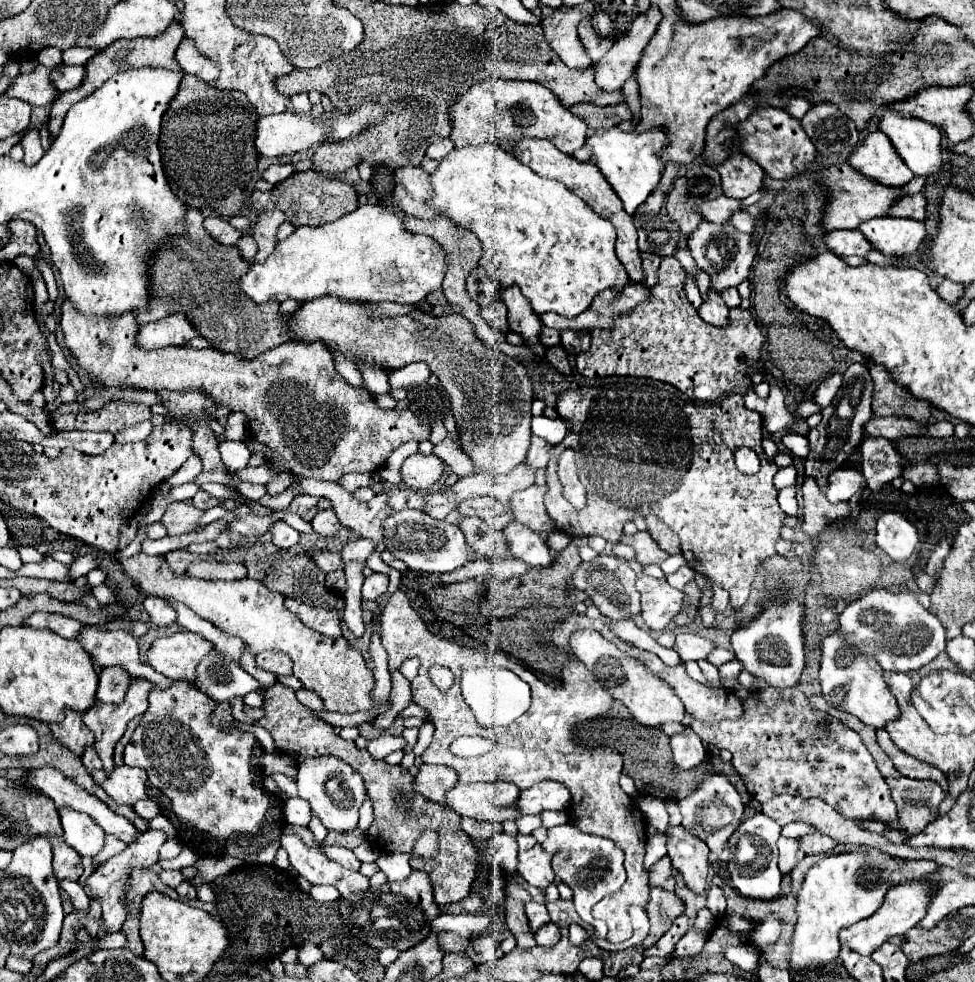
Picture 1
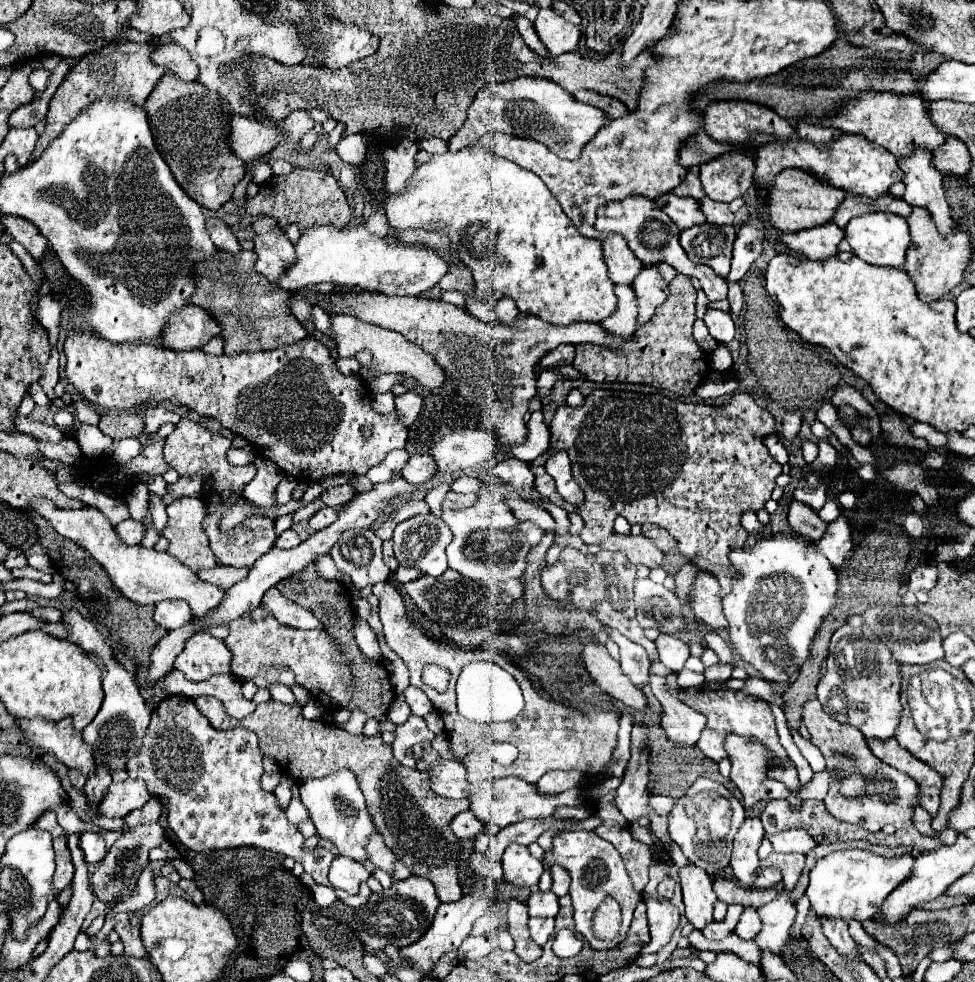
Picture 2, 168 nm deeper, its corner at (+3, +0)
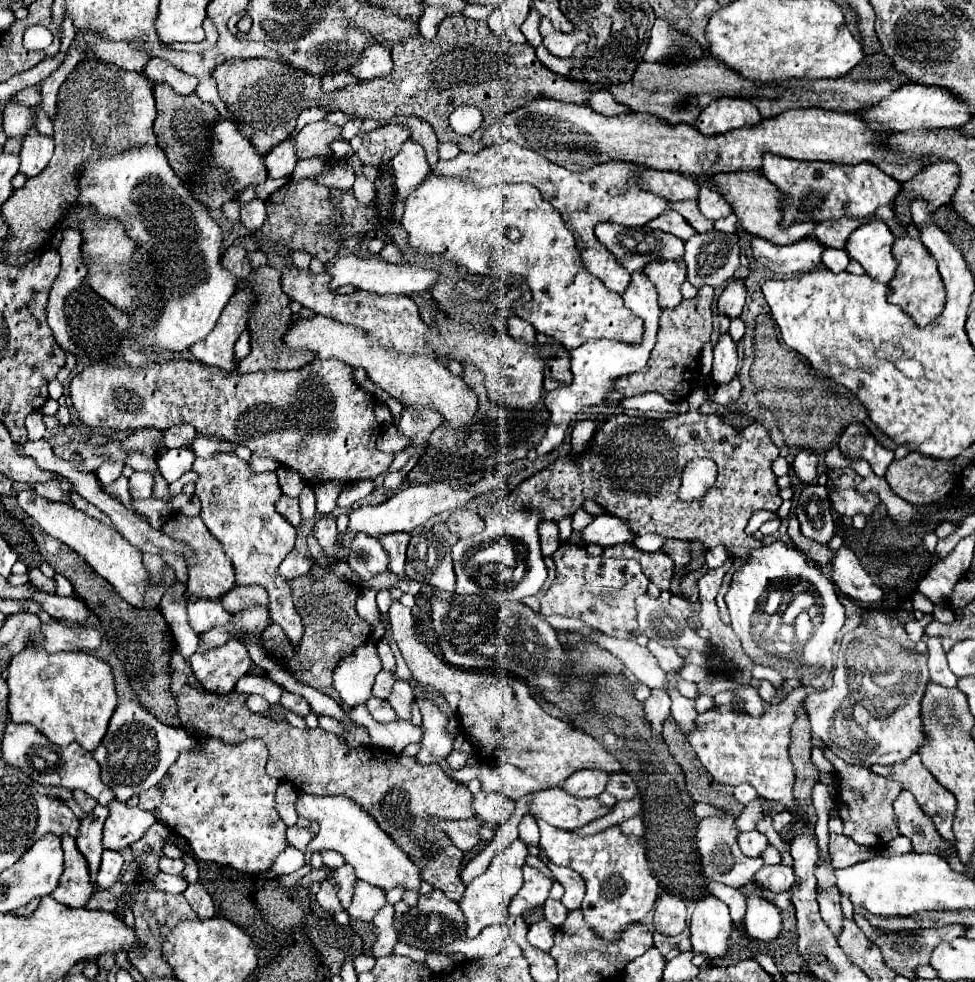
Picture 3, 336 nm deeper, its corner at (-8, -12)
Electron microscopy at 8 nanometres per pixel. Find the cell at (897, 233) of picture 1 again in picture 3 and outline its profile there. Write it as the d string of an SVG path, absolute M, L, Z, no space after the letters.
M877 220L861 224L847 240L845 252L849 258L857 260L865 274L869 274L877 282L889 282L895 276L897 264L891 254L895 236L891 230Z

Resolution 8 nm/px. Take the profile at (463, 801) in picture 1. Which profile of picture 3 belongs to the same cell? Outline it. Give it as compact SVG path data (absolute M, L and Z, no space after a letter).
M563 788L535 792L529 802L529 814L541 818L555 828L575 830L611 812L599 798L577 798Z

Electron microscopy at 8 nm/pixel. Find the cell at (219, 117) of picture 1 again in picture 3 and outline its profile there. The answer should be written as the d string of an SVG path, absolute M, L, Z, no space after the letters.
M155 84L153 96L155 96L155 104L157 104L157 118L153 122L153 132L157 136L159 148L165 150L165 156L167 156L171 168L175 170L175 174L181 178L187 178L187 174L191 174L191 170L193 170L191 166L195 166L195 162L199 160L199 154L205 154L205 148L209 144L207 142L209 128L211 128L211 124L215 124L219 120L217 110L213 108L213 104L201 102L199 96L195 96L195 94L187 94L187 96L177 94L167 84Z

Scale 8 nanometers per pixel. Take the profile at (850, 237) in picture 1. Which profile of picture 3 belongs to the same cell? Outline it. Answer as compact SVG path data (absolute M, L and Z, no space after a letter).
M751 238L751 256L753 260L775 274L797 274L811 272L821 264L821 252L825 248L813 240L805 238L791 246L777 246L763 238Z

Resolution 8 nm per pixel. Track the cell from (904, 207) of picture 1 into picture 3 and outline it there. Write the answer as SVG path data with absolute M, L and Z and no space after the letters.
M839 218L839 220L827 220L821 222L813 228L809 238L819 240L819 244L823 244L825 248L843 248L849 234L859 228L861 224L865 224L867 220L875 220L875 218L865 218L865 220L855 220L855 218Z

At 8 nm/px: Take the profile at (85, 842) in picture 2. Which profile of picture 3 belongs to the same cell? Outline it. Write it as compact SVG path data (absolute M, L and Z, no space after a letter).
M105 850L105 852L103 852L101 866L99 866L99 872L97 872L97 884L99 884L103 890L111 888L111 886L119 880L121 868L123 868L123 858L121 858L121 854L119 854L119 852L113 852L113 850Z

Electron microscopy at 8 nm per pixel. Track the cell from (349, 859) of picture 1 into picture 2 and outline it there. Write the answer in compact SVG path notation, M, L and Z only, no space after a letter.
M336 856L328 878L334 888L342 888L346 892L358 892L358 886L370 878L370 872L360 862L352 862L344 856Z

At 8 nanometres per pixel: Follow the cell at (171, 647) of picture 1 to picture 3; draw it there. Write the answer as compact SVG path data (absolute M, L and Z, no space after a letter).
M229 640L223 648L211 648L211 652L195 652L189 662L201 686L215 694L229 694L253 664L245 644L239 640Z

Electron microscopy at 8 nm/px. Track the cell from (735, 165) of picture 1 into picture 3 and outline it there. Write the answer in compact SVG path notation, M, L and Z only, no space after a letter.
M705 186L705 188L699 190L697 204L699 204L699 210L703 212L703 216L709 218L709 220L719 220L719 218L725 218L725 216L733 214L731 206L725 204L723 196L711 186Z

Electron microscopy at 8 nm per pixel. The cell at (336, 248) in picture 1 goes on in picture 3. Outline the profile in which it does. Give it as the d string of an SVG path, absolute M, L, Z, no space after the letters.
M337 256L337 262L327 268L327 272L333 276L331 280L331 290L343 286L343 284L353 284L359 290L367 292L377 292L377 294L403 294L403 296L413 296L413 294L423 294L429 290L431 284L437 282L437 272L427 270L421 266L407 266L407 264L389 264L381 258L359 258L359 256Z

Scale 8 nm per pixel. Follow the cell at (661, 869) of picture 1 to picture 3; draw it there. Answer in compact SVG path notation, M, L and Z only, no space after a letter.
M661 894L653 908L655 930L665 936L677 936L685 928L685 902L673 894Z

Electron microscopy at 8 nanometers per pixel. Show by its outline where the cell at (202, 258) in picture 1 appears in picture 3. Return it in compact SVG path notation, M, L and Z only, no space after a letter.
M263 266L259 270L253 270L249 278L239 284L239 288L247 284L251 284L257 296L257 302L247 324L251 332L251 352L239 362L237 372L247 374L247 372L265 372L265 370L297 370L309 364L315 358L311 352L293 352L283 344L283 332L287 332L291 324L291 308L289 308L289 298L283 294L283 288L281 288L281 272L277 268Z

